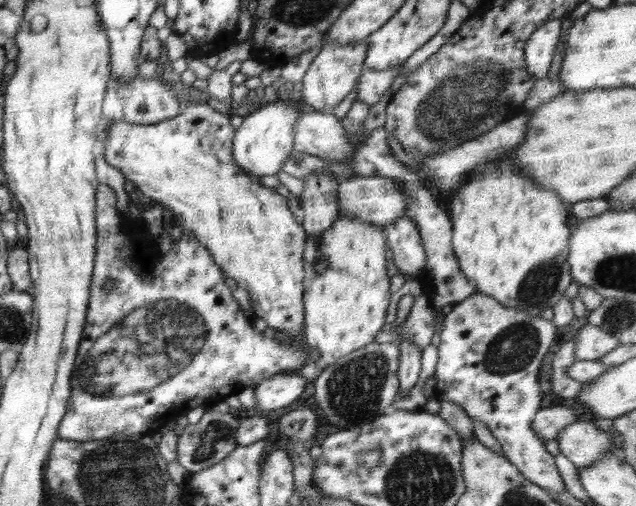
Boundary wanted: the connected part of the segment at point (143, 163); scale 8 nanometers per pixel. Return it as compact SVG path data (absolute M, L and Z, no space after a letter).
M205 100L202 103L196 105L189 105L184 107L180 111L177 117L168 119L156 124L141 125L137 123L127 123L127 121L115 121L115 119L109 120L109 129L107 129L107 141L105 141L105 150L103 155L105 161L115 167L118 167L125 175L125 178L132 181L135 186L135 191L141 191L147 197L150 197L153 201L157 202L157 205L166 205L171 213L175 222L178 222L182 228L182 231L193 232L195 238L201 242L201 244L209 248L211 256L213 256L213 262L221 268L224 277L232 277L237 287L243 287L249 292L251 298L252 307L255 307L254 319L261 317L267 322L269 327L275 329L277 335L280 338L286 337L287 340L299 340L304 336L304 303L303 303L303 280L304 280L304 267L303 267L303 252L305 249L305 230L302 225L299 225L295 221L293 213L287 206L287 198L277 192L277 189L265 187L260 184L260 177L241 170L241 166L237 165L237 162L233 160L233 139L235 137L236 128L231 126L230 117L221 114L213 108L211 108L211 101Z

